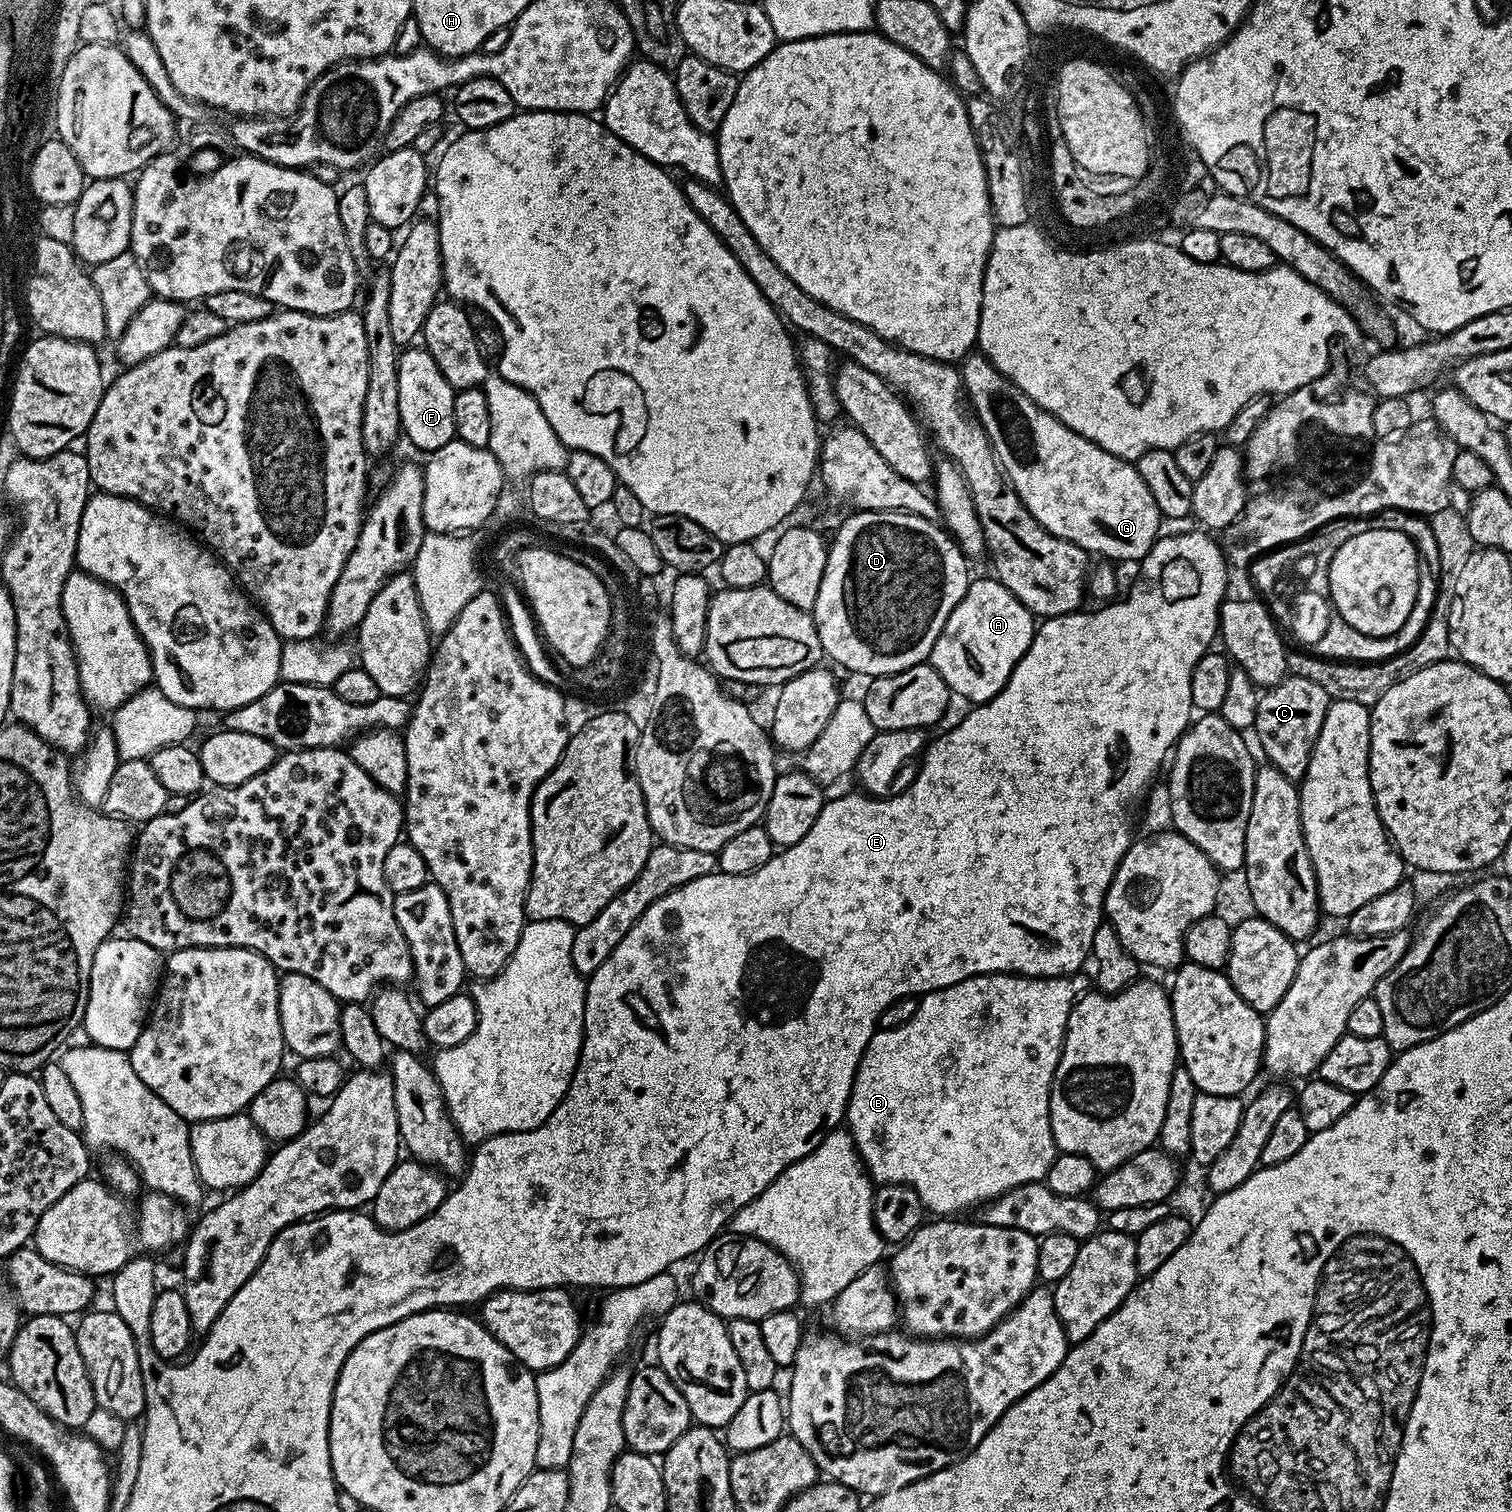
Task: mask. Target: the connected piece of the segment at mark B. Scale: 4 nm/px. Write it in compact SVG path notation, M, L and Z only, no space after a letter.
M987 972L985 976L971 976L949 988L925 992L919 997L920 1005L914 1010L914 1018L897 1028L880 1028L870 1038L866 1050L856 1068L852 1093L848 1099L846 1128L851 1132L860 1159L877 1185L905 1184L922 1198L925 1209L940 1218L964 1214L967 1208L996 1200L1002 1194L1023 1184L1035 1184L1047 1177L1050 1166L1056 1161L1058 1149L1050 1126L1050 1090L1054 1082L1054 1070L1062 1054L1066 1022L1070 1010L1090 990L1090 980L1084 974L1071 976L1017 976L1011 972Z

